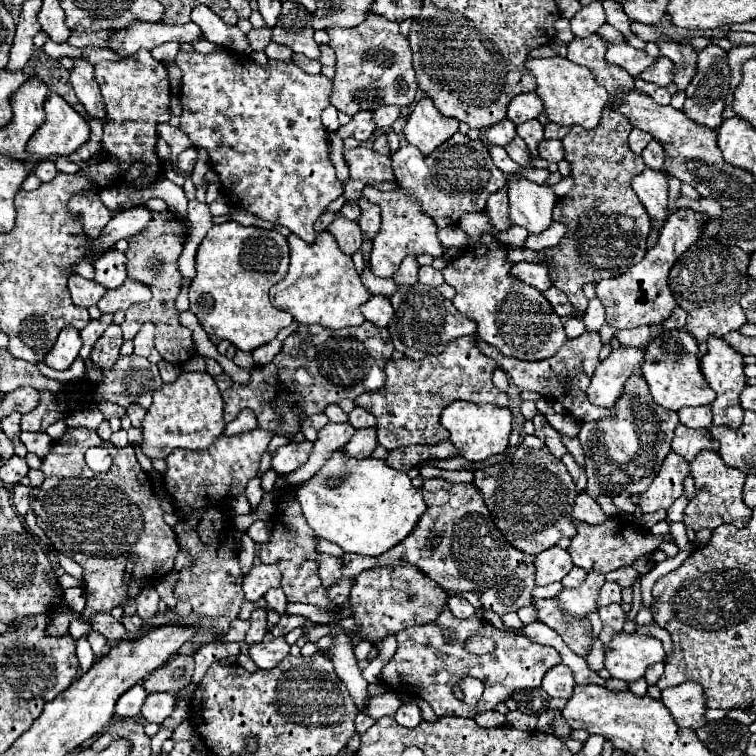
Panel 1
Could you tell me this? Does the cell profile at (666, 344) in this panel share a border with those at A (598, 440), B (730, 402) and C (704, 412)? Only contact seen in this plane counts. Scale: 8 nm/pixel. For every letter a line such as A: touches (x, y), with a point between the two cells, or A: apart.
A: touches (652, 396)
B: touches (707, 381)
C: touches (693, 406)

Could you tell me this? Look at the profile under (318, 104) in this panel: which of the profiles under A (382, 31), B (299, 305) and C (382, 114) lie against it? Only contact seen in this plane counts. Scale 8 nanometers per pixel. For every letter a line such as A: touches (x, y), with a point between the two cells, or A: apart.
A: touches (330, 92)
B: touches (303, 239)
C: apart

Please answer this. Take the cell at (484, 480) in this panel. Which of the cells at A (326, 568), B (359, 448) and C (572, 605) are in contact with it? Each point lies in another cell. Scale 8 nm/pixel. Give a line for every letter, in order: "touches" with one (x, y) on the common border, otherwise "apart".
A: touches (496, 524)
B: apart
C: apart

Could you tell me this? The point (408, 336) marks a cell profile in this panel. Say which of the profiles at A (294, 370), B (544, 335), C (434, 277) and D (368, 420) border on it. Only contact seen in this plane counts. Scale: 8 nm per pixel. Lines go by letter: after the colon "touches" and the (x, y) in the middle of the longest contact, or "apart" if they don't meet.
A: touches (390, 338)
B: touches (466, 316)
C: touches (427, 285)
D: apart

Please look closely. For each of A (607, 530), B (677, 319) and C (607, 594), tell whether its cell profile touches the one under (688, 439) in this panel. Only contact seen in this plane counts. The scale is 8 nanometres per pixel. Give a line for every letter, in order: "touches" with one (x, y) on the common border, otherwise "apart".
A: apart
B: apart
C: apart

